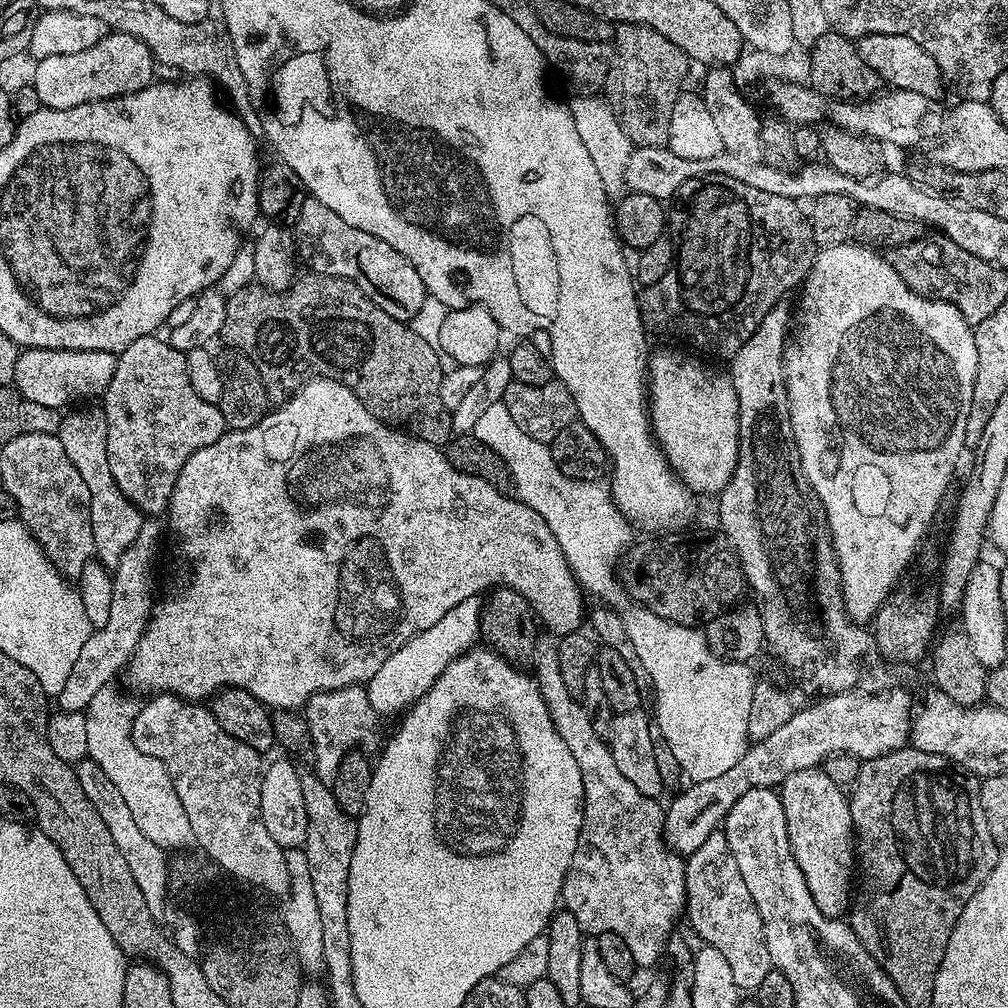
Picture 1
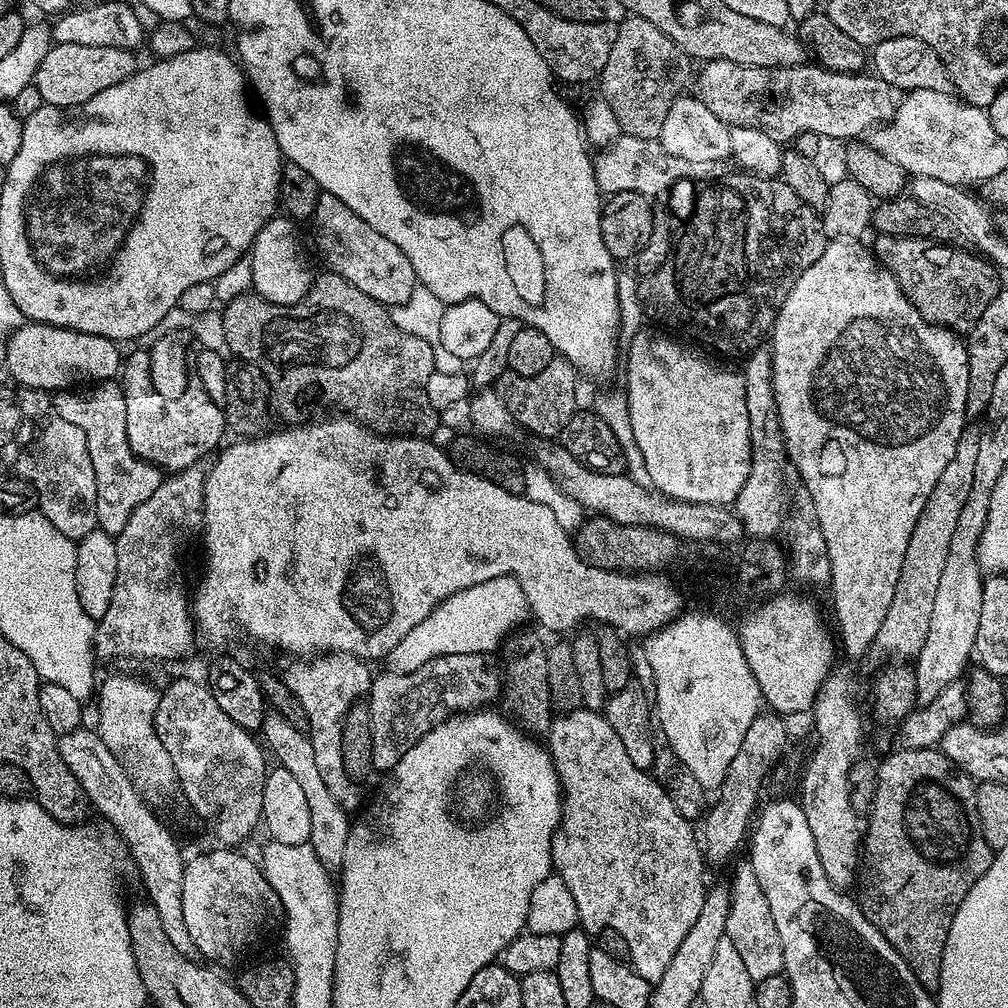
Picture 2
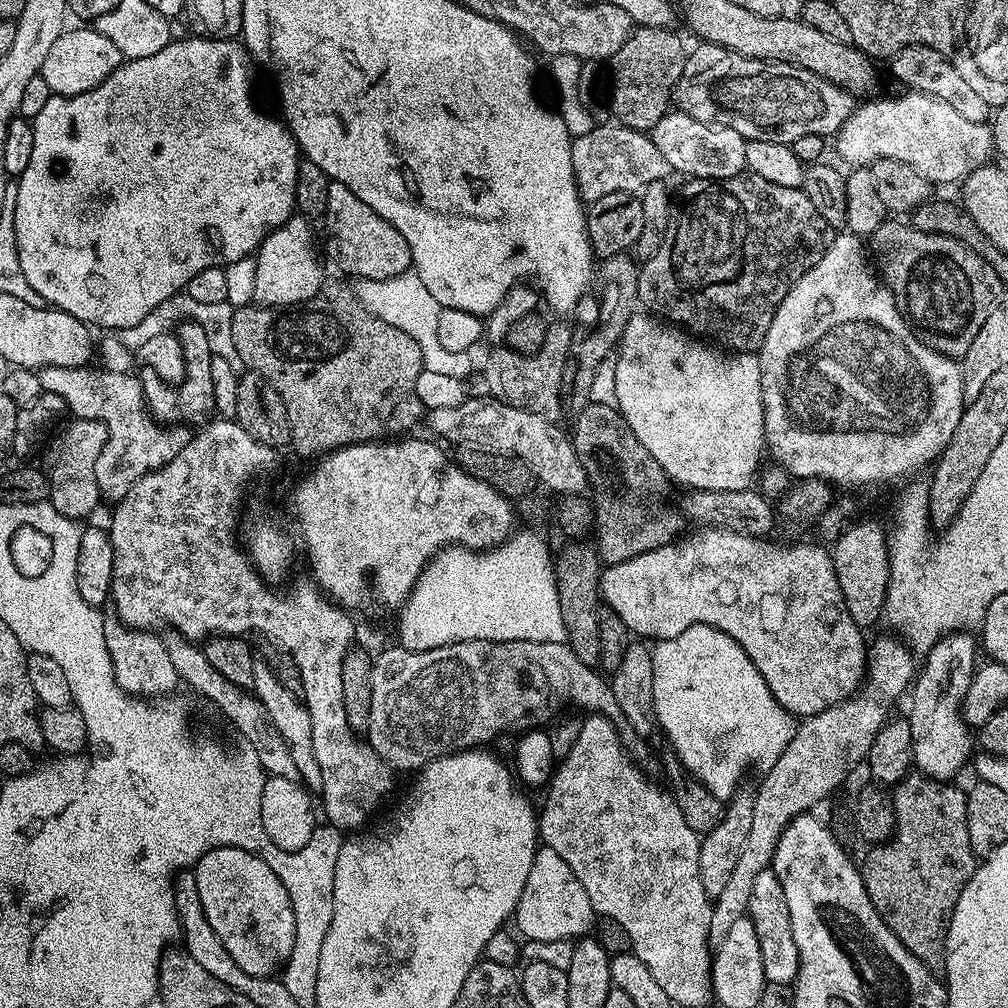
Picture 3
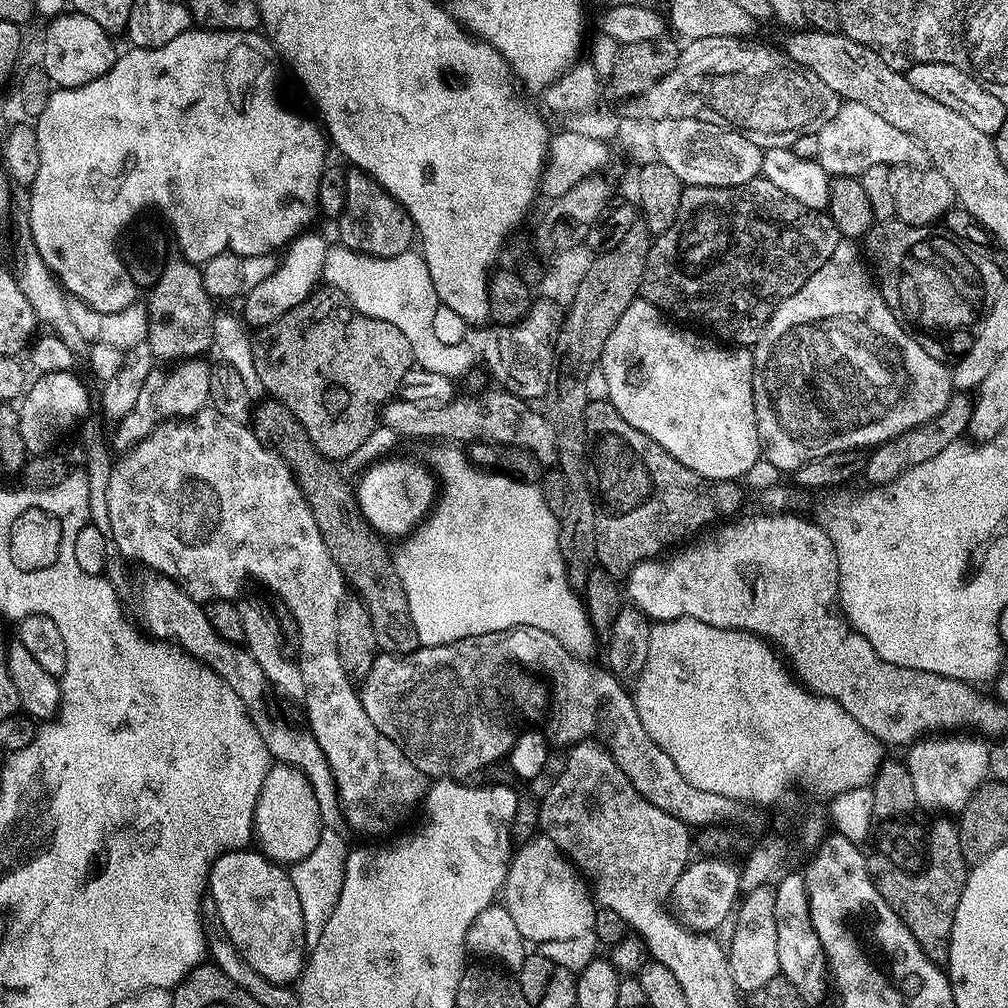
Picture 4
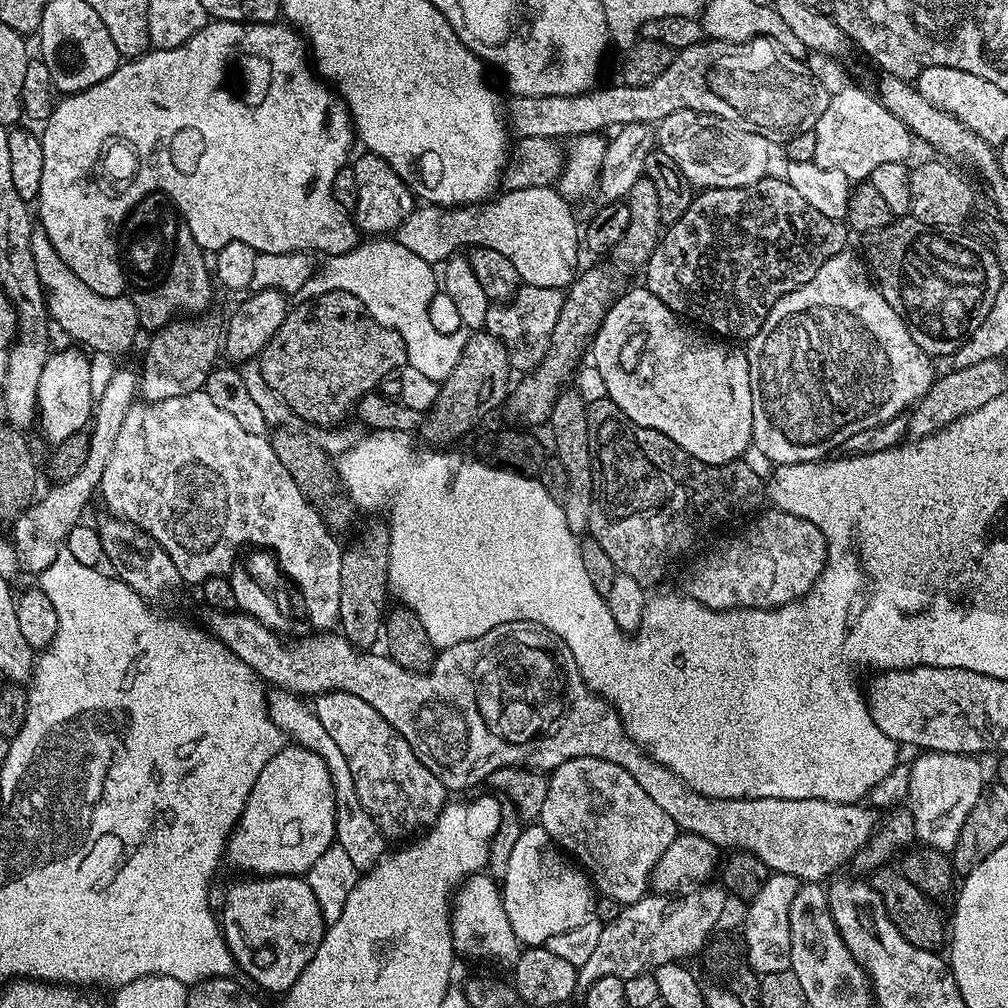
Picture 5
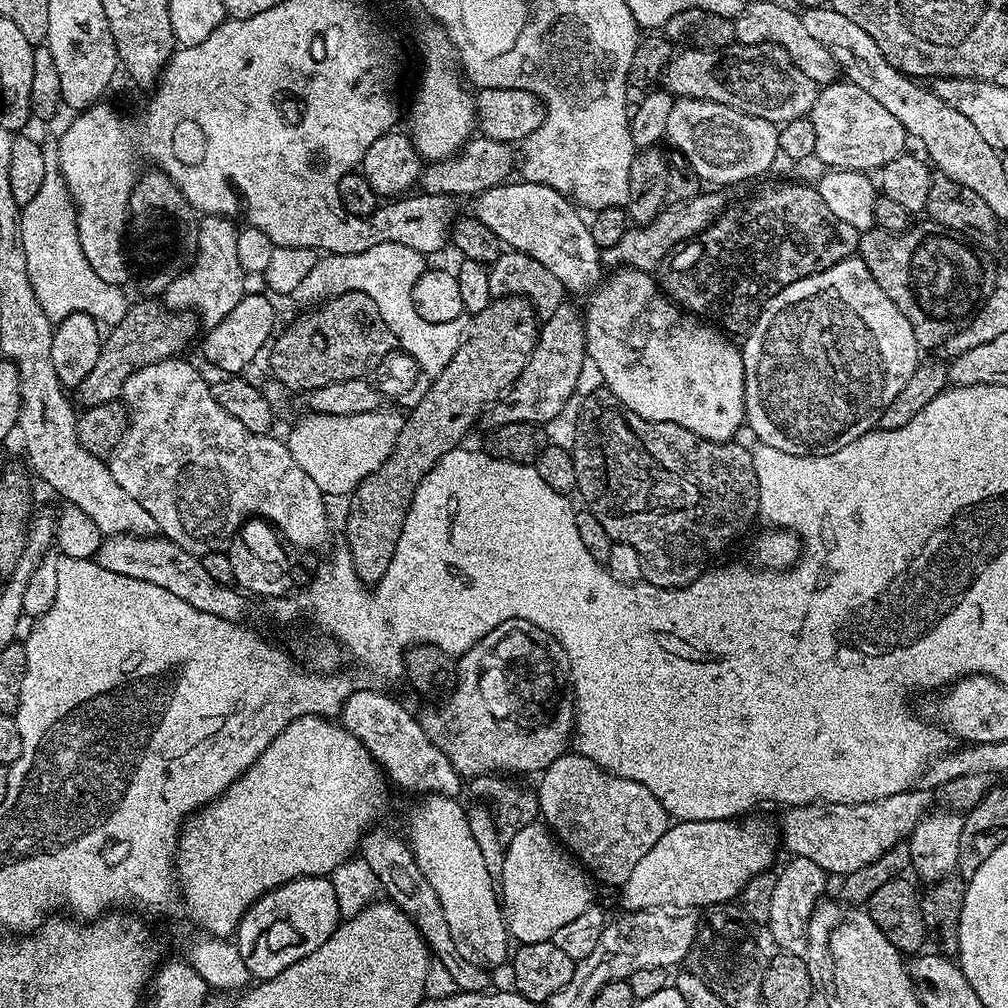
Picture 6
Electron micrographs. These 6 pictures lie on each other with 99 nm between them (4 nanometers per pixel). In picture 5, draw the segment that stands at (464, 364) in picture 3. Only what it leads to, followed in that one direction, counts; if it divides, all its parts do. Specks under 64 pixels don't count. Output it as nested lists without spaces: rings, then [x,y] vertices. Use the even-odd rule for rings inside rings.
[[[384,238],[379,242],[361,243],[351,248],[346,254],[327,257],[324,265],[317,267],[312,276],[294,296],[297,301],[316,300],[327,292],[349,292],[358,302],[364,304],[370,316],[382,326],[394,330],[402,338],[408,355],[407,367],[426,374],[426,378],[444,381],[458,366],[458,358],[462,358],[462,350],[469,338],[467,331],[455,334],[442,334],[434,330],[434,322],[430,322],[427,303],[412,296],[412,280],[419,276],[428,276],[434,272],[433,265],[428,264],[418,254],[406,250],[392,238]]]

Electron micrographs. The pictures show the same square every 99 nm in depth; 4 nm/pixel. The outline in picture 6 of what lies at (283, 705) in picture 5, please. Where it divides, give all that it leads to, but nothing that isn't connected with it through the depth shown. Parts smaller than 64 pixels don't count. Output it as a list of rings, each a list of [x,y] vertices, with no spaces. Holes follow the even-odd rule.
[[[369,827],[361,836],[358,856],[380,879],[383,895],[412,919],[414,926],[428,944],[429,953],[439,964],[446,966],[446,970],[450,970],[450,978],[454,978],[459,991],[489,991],[489,973],[483,968],[474,966],[474,962],[466,962],[466,958],[458,954],[458,946],[454,946],[454,938],[450,938],[450,922],[446,922],[446,910],[442,910],[442,902],[438,902],[438,894],[434,894],[434,886],[426,882],[426,874],[418,870],[418,862],[412,854],[411,847],[401,837],[400,841],[394,833],[376,827]]]

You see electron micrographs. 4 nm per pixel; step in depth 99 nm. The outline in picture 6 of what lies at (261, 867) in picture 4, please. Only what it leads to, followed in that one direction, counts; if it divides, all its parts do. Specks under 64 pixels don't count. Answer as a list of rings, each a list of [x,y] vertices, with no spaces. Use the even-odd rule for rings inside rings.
[[[303,876],[297,880],[286,882],[274,890],[270,890],[258,902],[246,910],[246,914],[241,918],[239,926],[234,933],[234,943],[238,954],[244,963],[243,971],[252,976],[256,976],[257,981],[269,980],[282,970],[294,966],[306,954],[314,954],[330,934],[342,923],[342,917],[338,910],[338,896],[334,894],[334,886],[328,876]]]

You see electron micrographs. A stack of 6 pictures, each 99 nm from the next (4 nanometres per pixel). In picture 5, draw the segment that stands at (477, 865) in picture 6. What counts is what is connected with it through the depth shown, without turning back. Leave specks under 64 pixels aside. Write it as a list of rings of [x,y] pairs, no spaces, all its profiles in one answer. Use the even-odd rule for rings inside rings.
[[[477,874],[468,877],[454,892],[454,903],[450,908],[452,918],[452,946],[468,960],[481,960],[484,964],[497,964],[500,968],[511,969],[518,962],[522,951],[520,940],[506,918],[506,906],[502,888],[488,877]]]

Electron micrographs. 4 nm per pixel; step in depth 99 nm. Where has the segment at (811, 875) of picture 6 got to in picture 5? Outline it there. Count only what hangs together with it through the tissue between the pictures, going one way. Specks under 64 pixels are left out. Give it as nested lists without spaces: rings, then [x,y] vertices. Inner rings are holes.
[[[774,872],[762,886],[755,898],[747,905],[748,913],[744,916],[744,944],[748,965],[760,976],[774,974],[775,972],[789,971],[792,959],[790,958],[790,902],[794,902],[794,896],[798,894],[801,881],[790,874]]]

